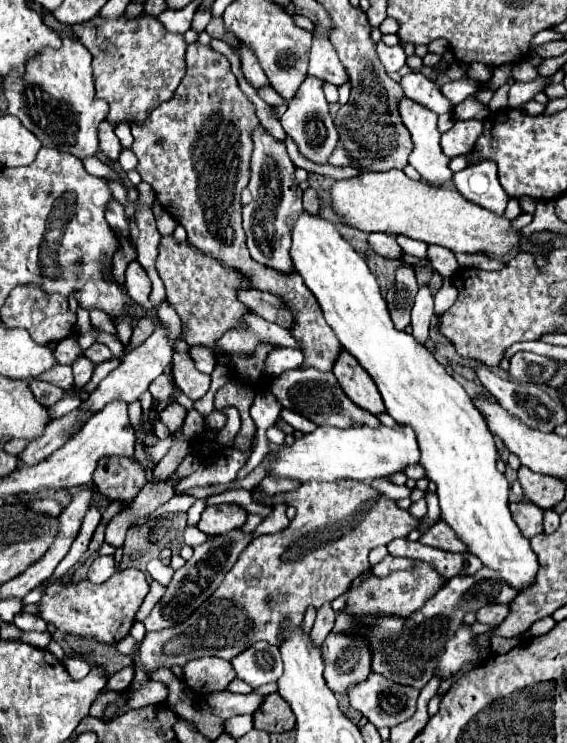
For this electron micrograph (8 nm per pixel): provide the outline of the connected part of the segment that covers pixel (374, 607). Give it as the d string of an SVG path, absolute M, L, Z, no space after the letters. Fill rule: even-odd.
M417 562L417 566L413 570L403 570L403 572L393 572L385 578L377 578L377 576L369 576L359 588L351 590L347 604L351 608L353 614L361 616L361 614L369 614L369 612L385 612L385 614L397 614L397 616L409 616L413 614L417 608L423 606L423 602L433 596L441 586L443 586L443 578L427 564L427 562Z

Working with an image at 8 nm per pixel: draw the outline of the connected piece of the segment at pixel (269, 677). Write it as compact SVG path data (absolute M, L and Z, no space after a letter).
M255 642L231 660L237 678L245 680L253 688L277 682L283 670L283 660L277 646L269 642Z

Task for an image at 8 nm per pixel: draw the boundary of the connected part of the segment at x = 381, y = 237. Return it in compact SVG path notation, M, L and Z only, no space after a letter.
M373 232L369 234L369 246L373 252L377 252L379 256L385 256L385 258L399 258L401 256L401 248L399 244L395 242L395 238L391 234L385 234L385 232Z

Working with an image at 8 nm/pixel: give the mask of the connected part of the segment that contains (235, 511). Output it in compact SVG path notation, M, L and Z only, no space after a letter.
M217 504L207 506L199 520L199 530L205 534L223 534L231 532L245 524L247 512L237 504Z

